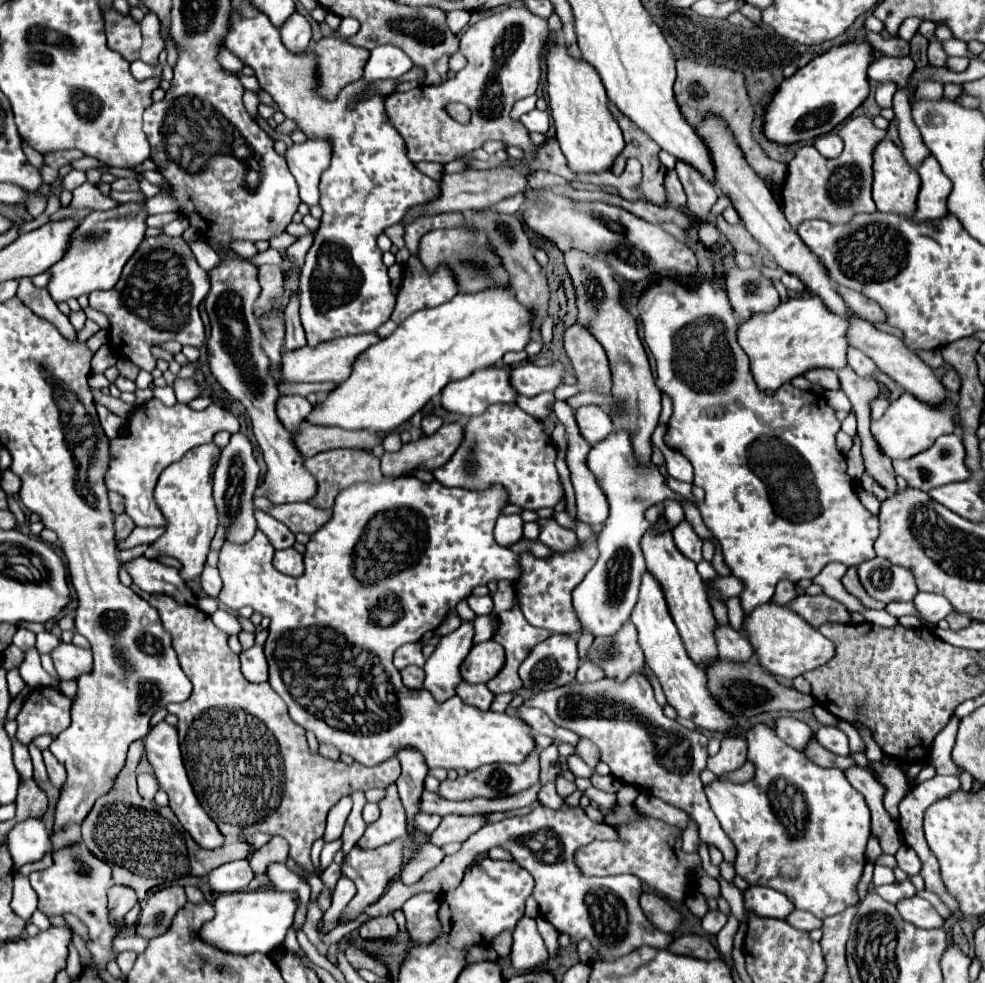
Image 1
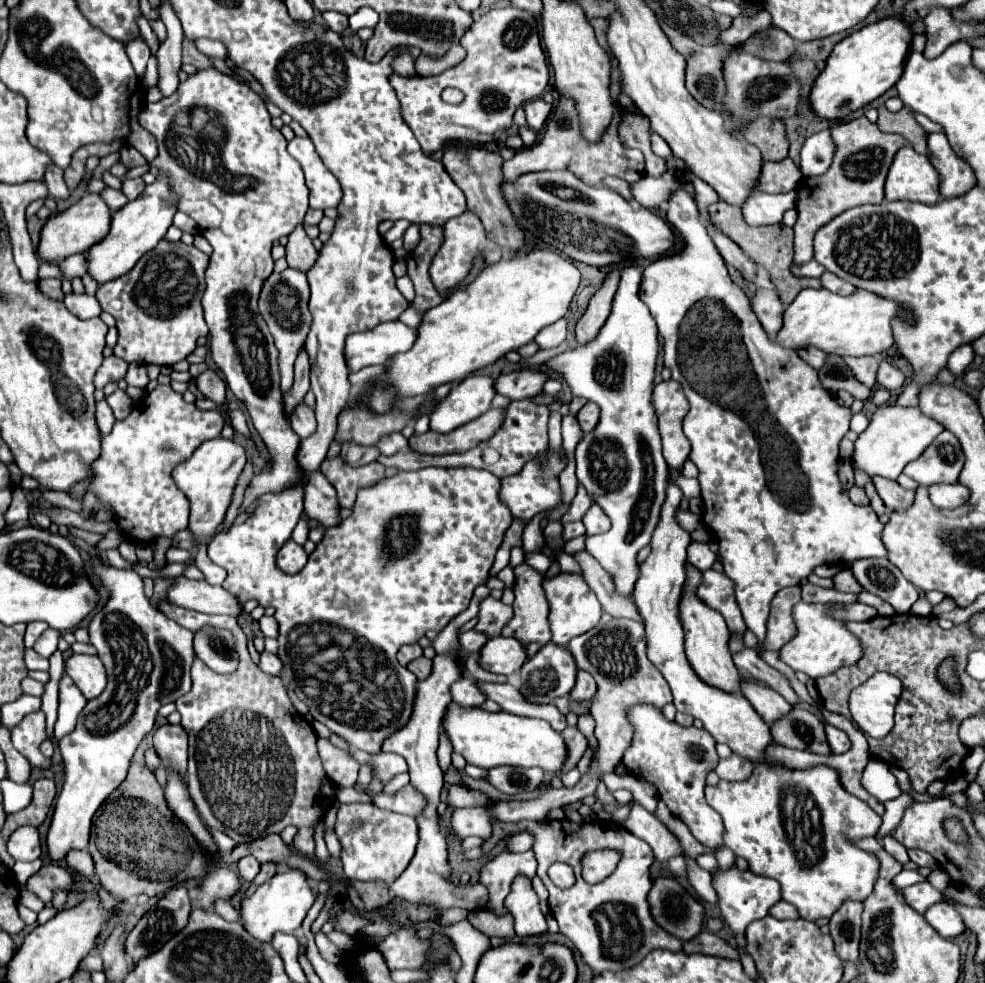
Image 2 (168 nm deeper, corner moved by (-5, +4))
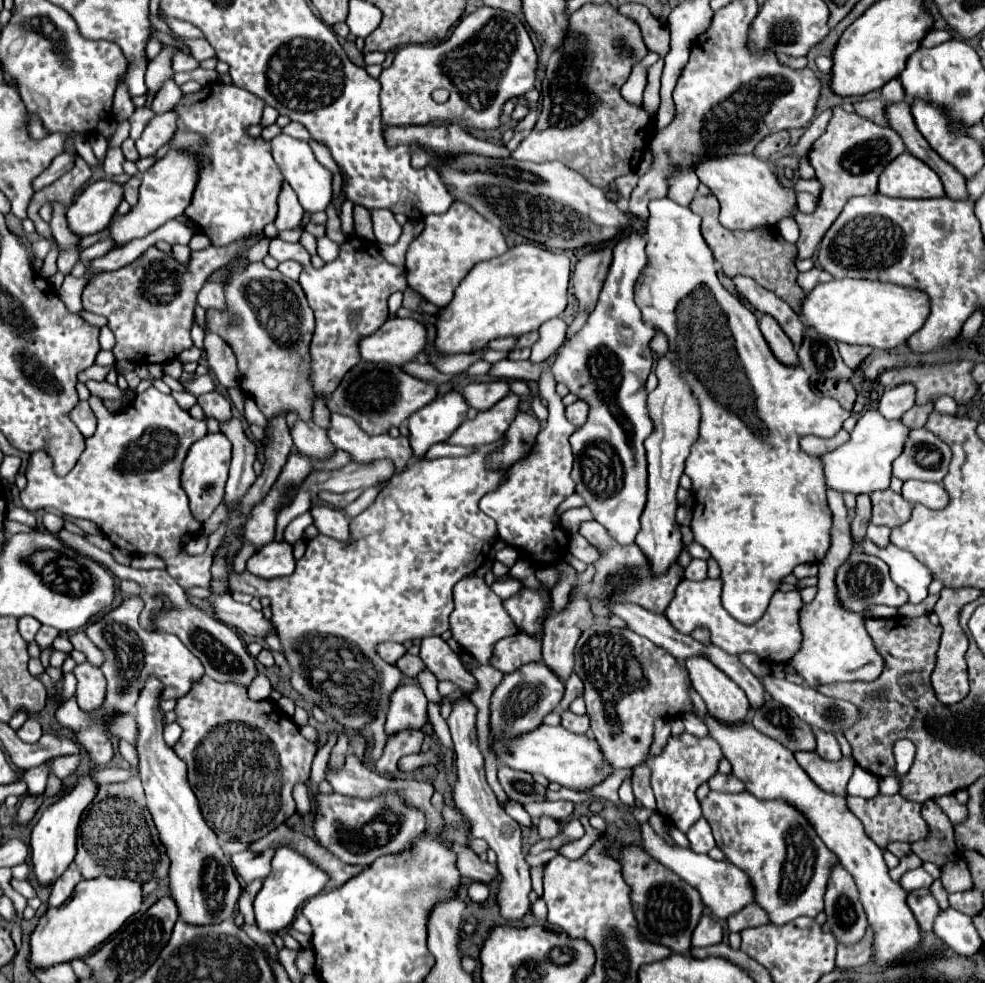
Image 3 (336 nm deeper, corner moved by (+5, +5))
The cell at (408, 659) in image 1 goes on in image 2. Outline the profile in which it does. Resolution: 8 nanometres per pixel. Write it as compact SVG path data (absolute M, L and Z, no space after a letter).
M414 643L414 645L402 645L400 651L398 651L400 665L408 665L412 659L418 659L418 657L422 657L422 647L418 643Z

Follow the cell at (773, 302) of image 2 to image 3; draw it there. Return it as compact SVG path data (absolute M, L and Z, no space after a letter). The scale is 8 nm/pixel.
M762 316L760 318L760 330L772 350L772 354L786 366L798 366L798 354L794 350L794 344L790 338L782 332L778 322L774 322L772 316Z

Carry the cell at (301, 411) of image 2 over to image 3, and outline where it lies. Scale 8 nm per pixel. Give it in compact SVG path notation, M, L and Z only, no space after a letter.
M298 420L296 426L290 430L290 434L294 438L296 450L300 450L300 454L304 456L310 456L316 460L328 460L336 452L336 448L330 444L326 436L326 430L316 426L312 420L310 422Z

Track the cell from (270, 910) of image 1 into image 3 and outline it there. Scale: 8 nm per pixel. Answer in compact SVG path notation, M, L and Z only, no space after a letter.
M288 846L278 848L276 856L272 860L272 872L264 880L264 886L254 900L254 912L256 912L258 928L266 930L266 932L280 932L282 928L290 926L290 922L296 916L296 910L308 898L316 896L328 884L328 880L330 880L330 876L326 876L326 872L322 872L322 868L318 868L304 854L300 854Z

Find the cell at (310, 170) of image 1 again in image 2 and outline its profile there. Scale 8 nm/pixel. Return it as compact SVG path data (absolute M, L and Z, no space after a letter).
M294 137L288 143L288 153L302 165L306 175L306 187L310 189L310 207L326 209L336 207L342 199L342 189L338 179L330 169L320 161L320 155L314 151L312 141L306 137Z

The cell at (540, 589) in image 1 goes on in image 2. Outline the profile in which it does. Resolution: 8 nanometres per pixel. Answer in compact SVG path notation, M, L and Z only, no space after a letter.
M560 571L554 577L544 577L542 587L544 587L546 599L548 599L548 605L550 605L548 623L550 623L554 643L568 645L568 641L572 637L590 631L600 621L600 603L596 599L596 595L592 593L592 589L588 587L588 583L584 581L582 573L564 573L564 571Z

